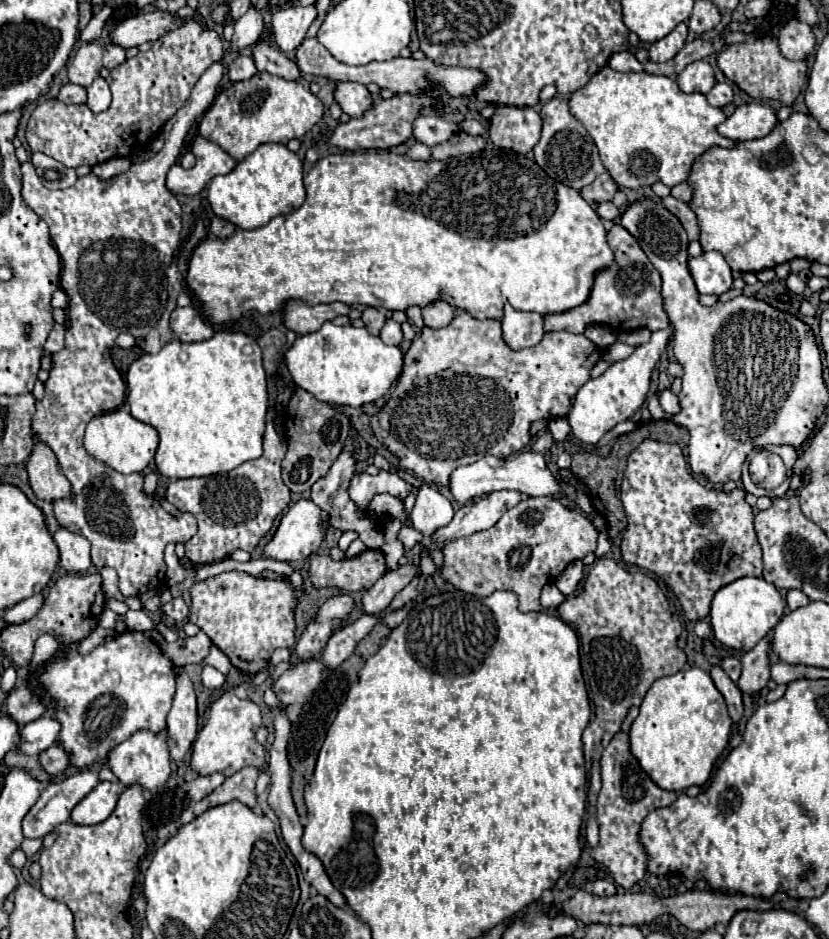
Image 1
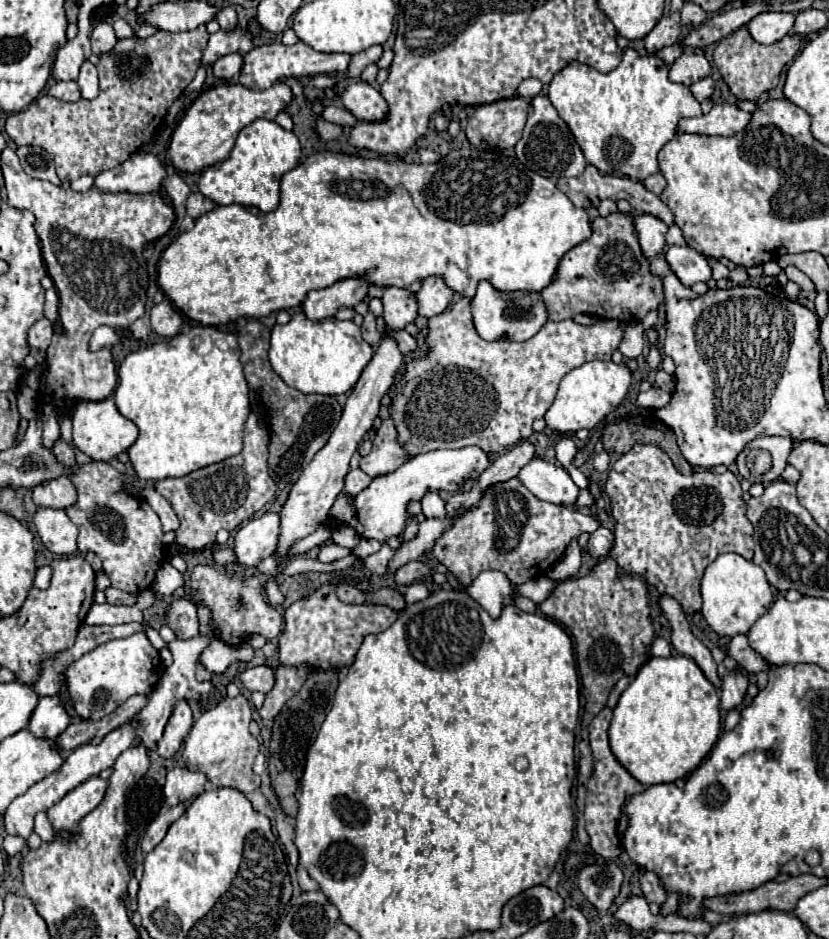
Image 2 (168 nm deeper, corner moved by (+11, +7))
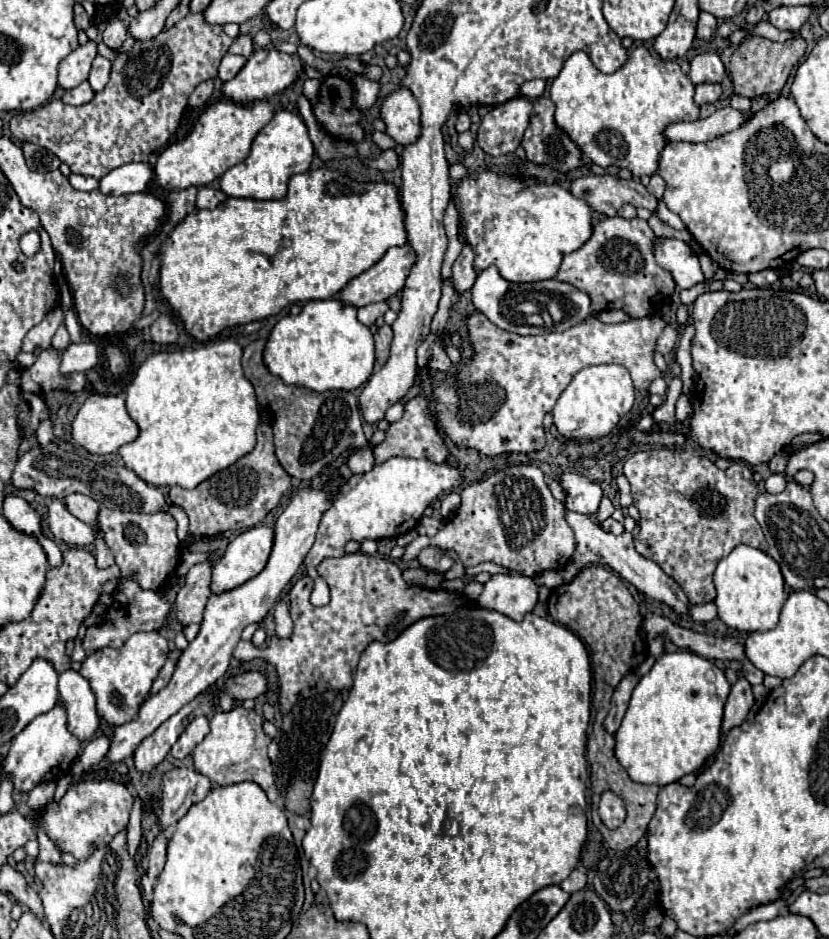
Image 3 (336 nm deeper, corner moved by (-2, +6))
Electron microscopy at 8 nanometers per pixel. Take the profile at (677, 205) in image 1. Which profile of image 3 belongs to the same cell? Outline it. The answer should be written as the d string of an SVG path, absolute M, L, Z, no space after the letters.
M580 176L570 182L570 192L576 198L586 200L592 210L606 214L606 216L616 216L618 208L622 204L632 204L632 206L642 206L648 208L650 212L656 212L658 198L652 196L640 182L634 180L620 180L616 176Z

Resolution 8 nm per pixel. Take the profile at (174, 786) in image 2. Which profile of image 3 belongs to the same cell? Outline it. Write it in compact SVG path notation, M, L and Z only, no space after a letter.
M174 767L168 770L162 778L164 792L162 792L162 828L174 826L188 810L188 802L194 794L204 796L210 792L208 780L202 774L187 767Z

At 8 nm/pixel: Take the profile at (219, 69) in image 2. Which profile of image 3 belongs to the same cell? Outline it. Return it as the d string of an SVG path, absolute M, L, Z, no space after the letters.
M226 54L226 56L222 58L222 62L220 62L220 68L218 68L220 80L224 80L224 82L232 80L232 78L244 68L244 64L246 64L246 58L244 58L244 56L232 56L232 54Z

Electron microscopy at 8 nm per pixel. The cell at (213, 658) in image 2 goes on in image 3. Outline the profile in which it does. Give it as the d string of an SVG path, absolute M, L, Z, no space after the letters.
M360 552L322 560L318 574L330 586L332 600L328 606L316 608L310 604L308 596L312 592L312 578L302 576L290 590L290 614L294 620L292 636L288 640L272 638L266 648L258 648L252 642L240 640L234 650L234 658L240 662L260 658L278 670L282 688L282 714L288 712L298 698L314 696L328 688L350 688L360 654L364 652L366 644L370 644L370 640L390 642L424 616L450 614L468 604L464 596L454 592L408 586L402 578L402 570L392 560Z

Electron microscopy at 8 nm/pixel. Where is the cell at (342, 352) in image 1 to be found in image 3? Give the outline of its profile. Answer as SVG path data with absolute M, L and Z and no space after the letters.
M312 300L308 302L298 316L284 316L272 330L266 352L266 366L272 374L280 376L286 384L304 386L314 392L326 390L356 390L360 388L374 370L374 338L368 326L360 324L356 318L356 308L344 306L340 300Z

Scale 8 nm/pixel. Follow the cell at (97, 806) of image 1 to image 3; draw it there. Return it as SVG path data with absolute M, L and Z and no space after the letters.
M82 780L68 788L60 802L50 802L46 816L42 816L42 824L46 824L46 832L50 832L50 838L58 844L60 852L70 852L74 858L82 860L96 848L106 846L112 836L128 824L132 802L134 798L124 784L112 780Z

